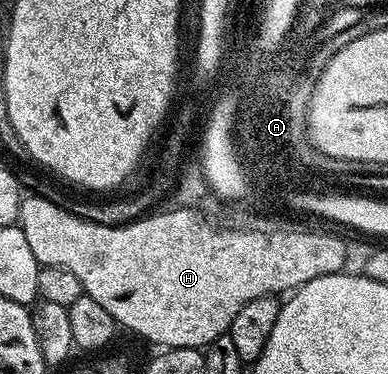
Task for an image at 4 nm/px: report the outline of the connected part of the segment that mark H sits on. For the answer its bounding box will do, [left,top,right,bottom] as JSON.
[17,193,347,350]

